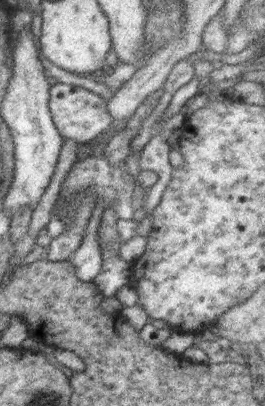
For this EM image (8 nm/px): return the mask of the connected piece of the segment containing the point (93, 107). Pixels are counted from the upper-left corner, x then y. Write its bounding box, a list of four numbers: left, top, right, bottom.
[49,83,114,143]

